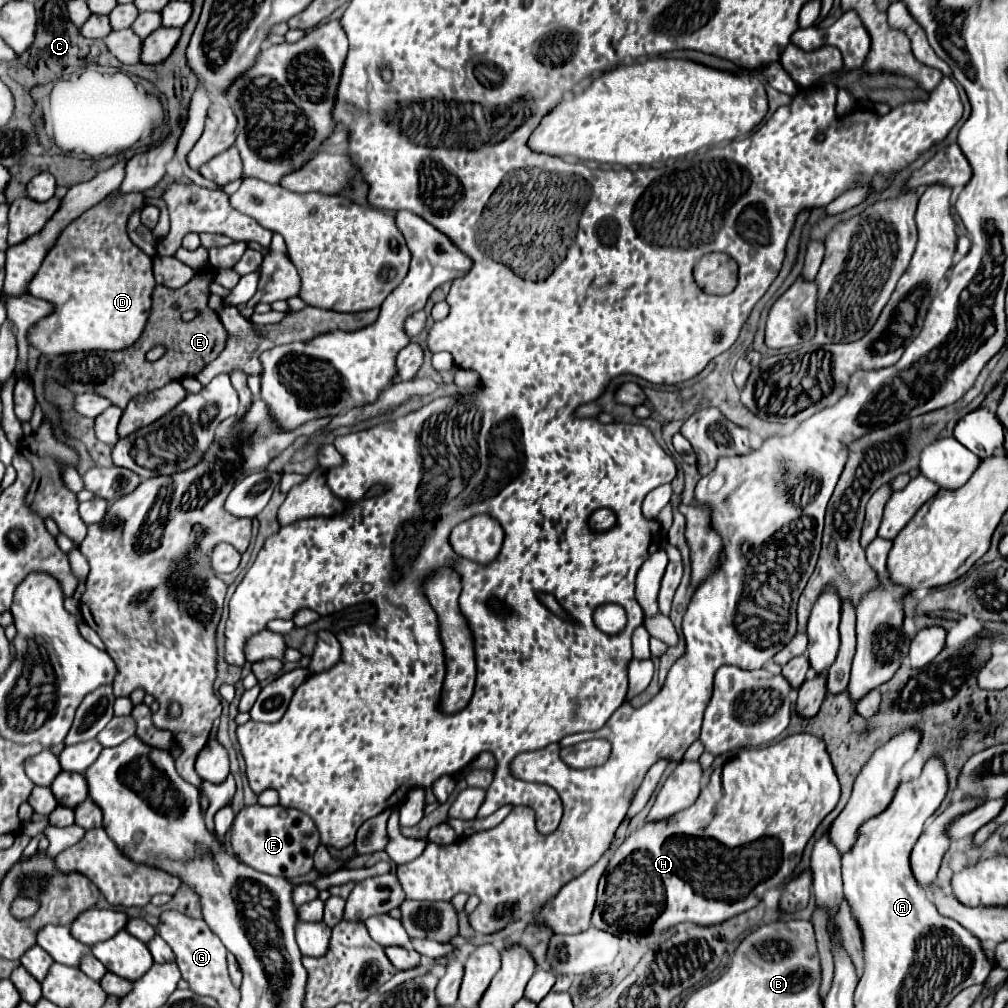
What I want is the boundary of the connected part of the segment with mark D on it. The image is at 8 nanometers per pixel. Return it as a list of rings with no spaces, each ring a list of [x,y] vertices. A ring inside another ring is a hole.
[[[129,193],[129,195],[117,195],[107,197],[93,209],[85,211],[79,219],[75,219],[59,237],[57,245],[49,249],[41,269],[29,283],[29,293],[33,297],[45,299],[55,305],[55,311],[51,317],[45,317],[37,321],[29,329],[29,341],[31,345],[41,351],[43,355],[65,355],[65,353],[81,353],[81,351],[121,351],[127,349],[141,337],[147,319],[149,309],[153,305],[153,259],[143,253],[127,235],[127,223],[129,217],[135,211],[141,211],[145,207],[145,195],[143,193]]]

